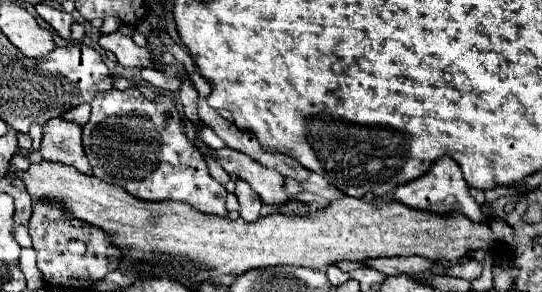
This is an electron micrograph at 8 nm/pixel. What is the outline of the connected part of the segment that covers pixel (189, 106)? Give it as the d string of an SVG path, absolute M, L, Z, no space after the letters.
M181 84L179 94L181 94L181 104L183 104L183 116L187 120L195 122L195 126L201 124L201 120L197 116L197 90L195 88L183 88L183 84Z

